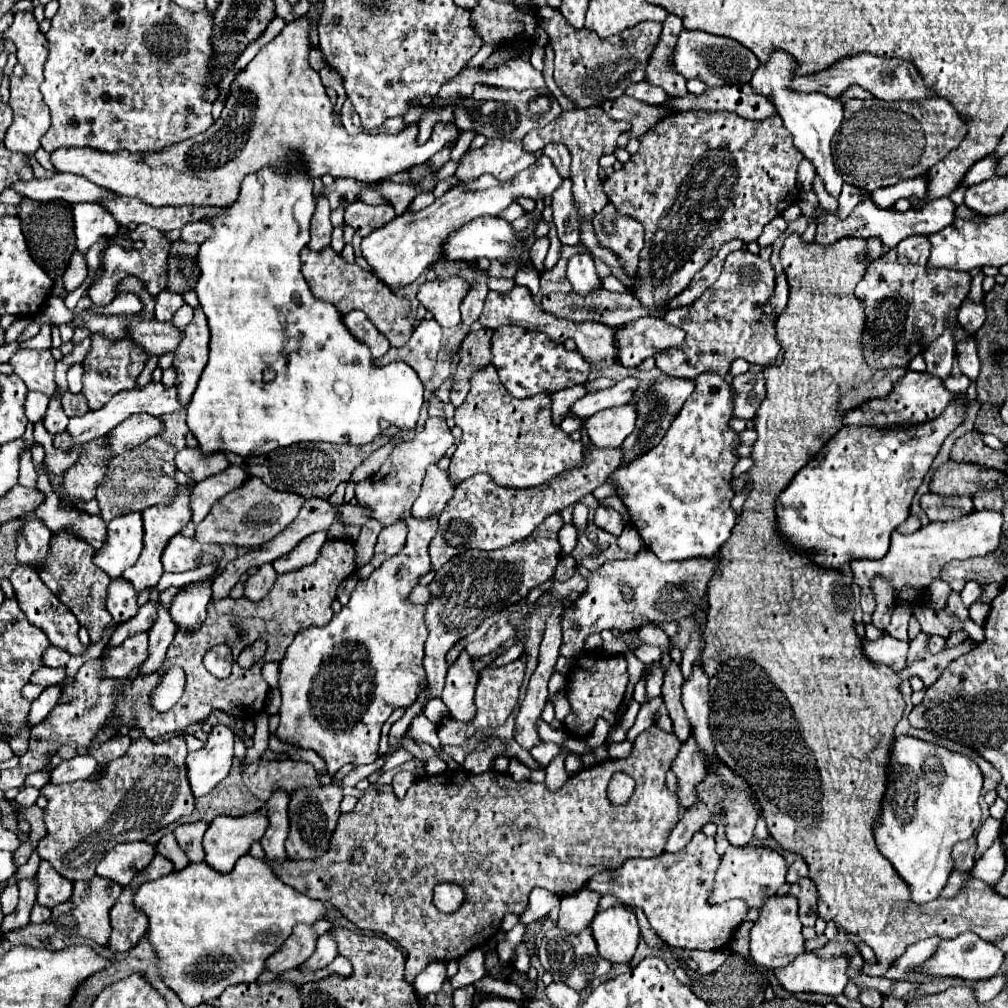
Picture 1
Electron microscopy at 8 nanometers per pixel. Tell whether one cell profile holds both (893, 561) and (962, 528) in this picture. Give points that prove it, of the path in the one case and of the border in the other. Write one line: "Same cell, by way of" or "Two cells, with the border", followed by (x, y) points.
Same cell, by way of (923, 552)

